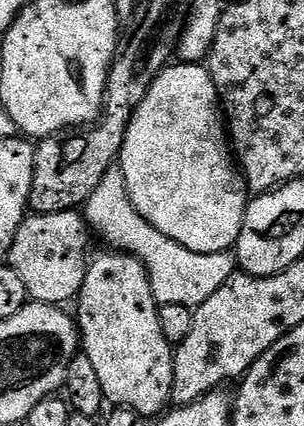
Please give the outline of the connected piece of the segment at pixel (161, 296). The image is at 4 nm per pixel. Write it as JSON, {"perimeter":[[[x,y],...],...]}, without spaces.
{"perimeter":[[[114,165],[103,173],[103,181],[95,185],[95,193],[83,205],[86,223],[109,242],[112,250],[134,255],[147,269],[151,281],[153,300],[159,305],[183,305],[195,309],[211,293],[216,293],[223,284],[238,270],[237,256],[232,250],[219,253],[195,253],[179,241],[171,241],[155,225],[151,225],[137,212],[127,193],[125,178],[120,166]]]}

